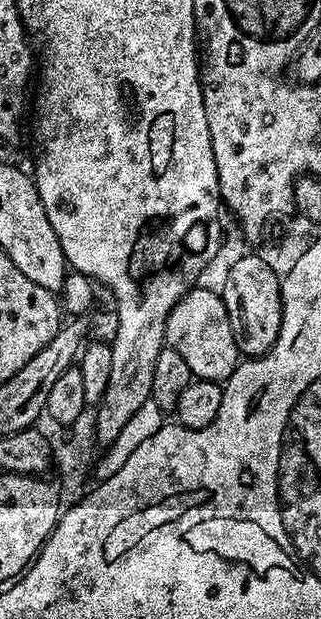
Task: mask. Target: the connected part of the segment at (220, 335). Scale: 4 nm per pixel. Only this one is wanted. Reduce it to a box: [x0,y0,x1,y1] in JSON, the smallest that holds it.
[165,288,240,383]

